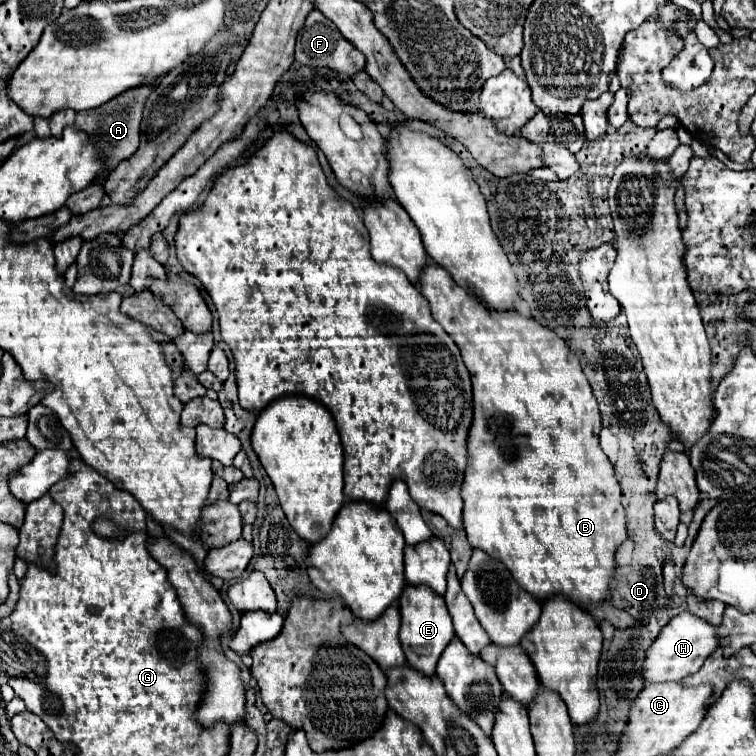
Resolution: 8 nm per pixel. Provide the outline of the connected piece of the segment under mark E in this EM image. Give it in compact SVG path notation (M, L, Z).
M407 585L403 597L399 597L399 609L401 609L399 639L407 657L407 665L415 667L427 677L435 675L435 667L441 653L455 637L453 621L445 607L443 597L435 597L435 593L427 593L427 589L411 589L411 585Z

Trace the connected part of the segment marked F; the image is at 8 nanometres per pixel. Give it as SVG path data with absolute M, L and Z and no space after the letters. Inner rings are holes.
M313 9L307 15L307 21L303 25L303 29L299 31L297 37L297 47L295 47L295 61L301 65L313 65L313 67L327 67L335 73L353 77L355 73L365 71L365 55L361 51L357 51L341 33L339 29L335 29L335 25L331 21L327 21L317 9Z

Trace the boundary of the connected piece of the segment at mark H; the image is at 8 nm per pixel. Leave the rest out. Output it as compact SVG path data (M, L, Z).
M679 613L673 617L659 633L655 643L649 647L645 665L643 665L643 677L647 683L659 683L659 681L681 681L683 677L695 673L701 669L703 661L719 647L719 627L703 621L701 617L695 617L693 613Z

